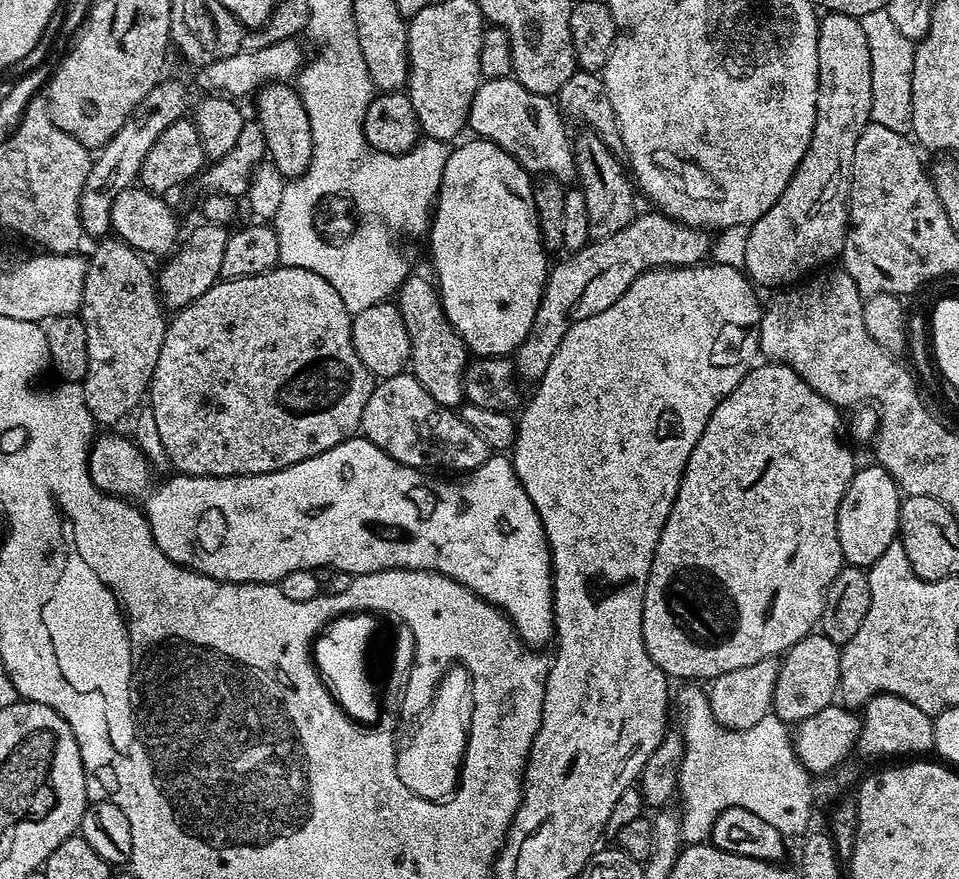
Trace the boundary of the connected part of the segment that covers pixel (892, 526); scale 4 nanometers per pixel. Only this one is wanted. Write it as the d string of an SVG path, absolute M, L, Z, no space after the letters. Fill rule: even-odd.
M869 464L869 468L857 467L842 498L842 506L838 506L838 542L842 546L845 565L865 570L886 554L886 546L897 543L902 499L902 490L894 477L879 464Z

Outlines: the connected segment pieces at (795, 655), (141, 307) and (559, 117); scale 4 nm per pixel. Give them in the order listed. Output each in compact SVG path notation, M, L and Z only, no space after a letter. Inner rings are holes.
M810 634L788 649L779 661L778 682L774 686L772 712L788 726L802 723L837 699L840 686L841 645L823 634Z
M104 238L99 241L100 244L93 250L92 256L88 260L88 273L86 274L86 286L82 294L82 302L80 303L79 318L86 326L86 354L88 355L88 369L86 370L86 378L82 382L84 397L86 398L86 406L92 412L92 419L97 425L100 424L116 424L119 420L124 420L136 407L140 404L140 399L145 399L146 393L149 391L152 383L152 375L154 374L154 366L158 366L158 354L162 350L162 342L164 341L164 330L166 327L165 305L162 303L162 297L158 291L158 280L148 269L149 261L145 259L141 253L137 252L119 238Z
M512 76L497 80L484 80L474 94L467 127L473 128L481 140L494 142L510 154L528 173L553 176L568 186L576 180L576 154L574 140L568 137L565 117L557 101L550 96L526 90Z

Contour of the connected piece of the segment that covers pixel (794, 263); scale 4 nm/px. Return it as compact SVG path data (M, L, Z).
M828 12L819 17L818 23L818 102L814 134L798 170L786 190L782 190L782 198L751 224L750 242L746 242L743 271L753 285L761 289L783 290L831 265L828 263L843 253L848 233L848 191L852 185L854 146L872 119L870 42L866 42L859 19L850 14Z

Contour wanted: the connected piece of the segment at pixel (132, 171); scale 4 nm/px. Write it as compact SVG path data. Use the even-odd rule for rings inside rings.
M161 79L154 90L150 90L150 94L146 94L146 98L142 98L138 106L134 106L134 114L126 118L122 130L118 130L118 134L114 134L114 138L110 138L110 142L106 142L95 153L86 186L80 195L80 225L84 227L85 237L104 238L112 232L110 206L114 206L114 198L118 198L122 190L133 187L139 181L142 162L150 146L154 146L154 142L158 142L158 138L166 130L166 126L185 119L190 108L188 88L176 80L168 79Z

